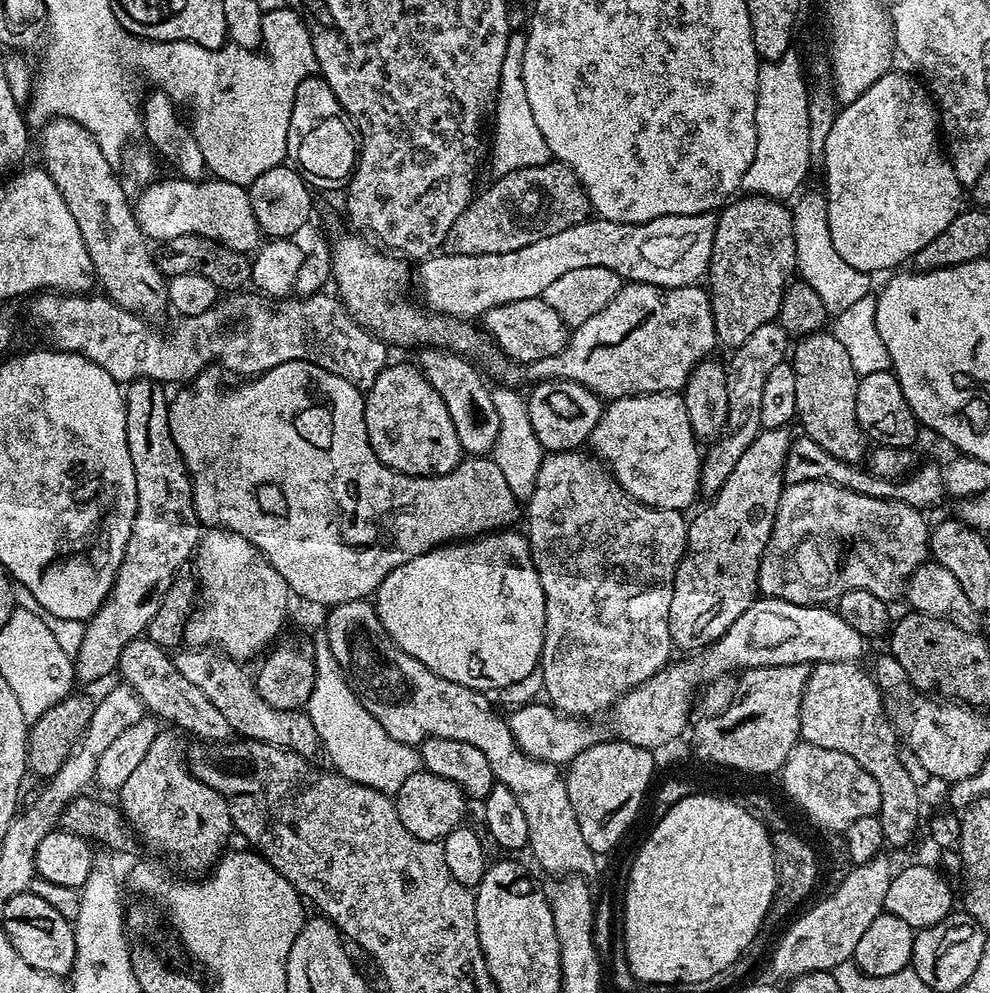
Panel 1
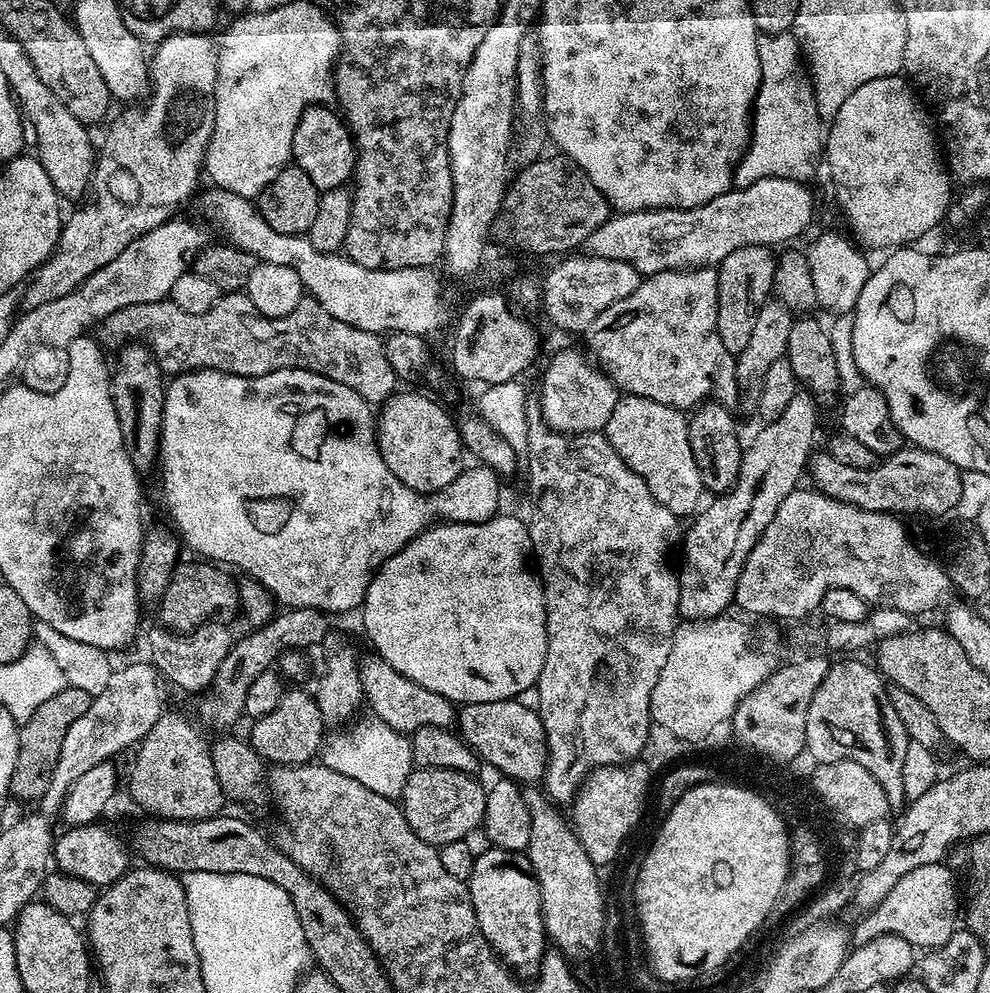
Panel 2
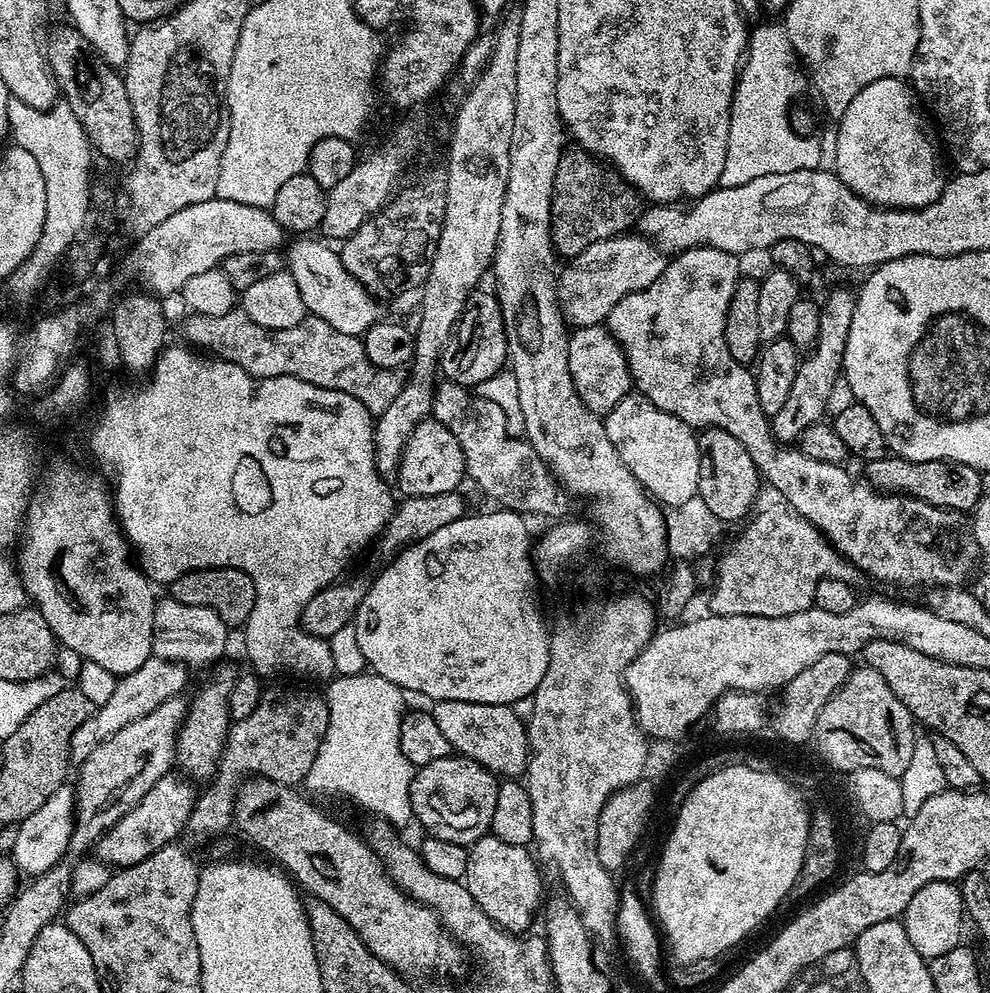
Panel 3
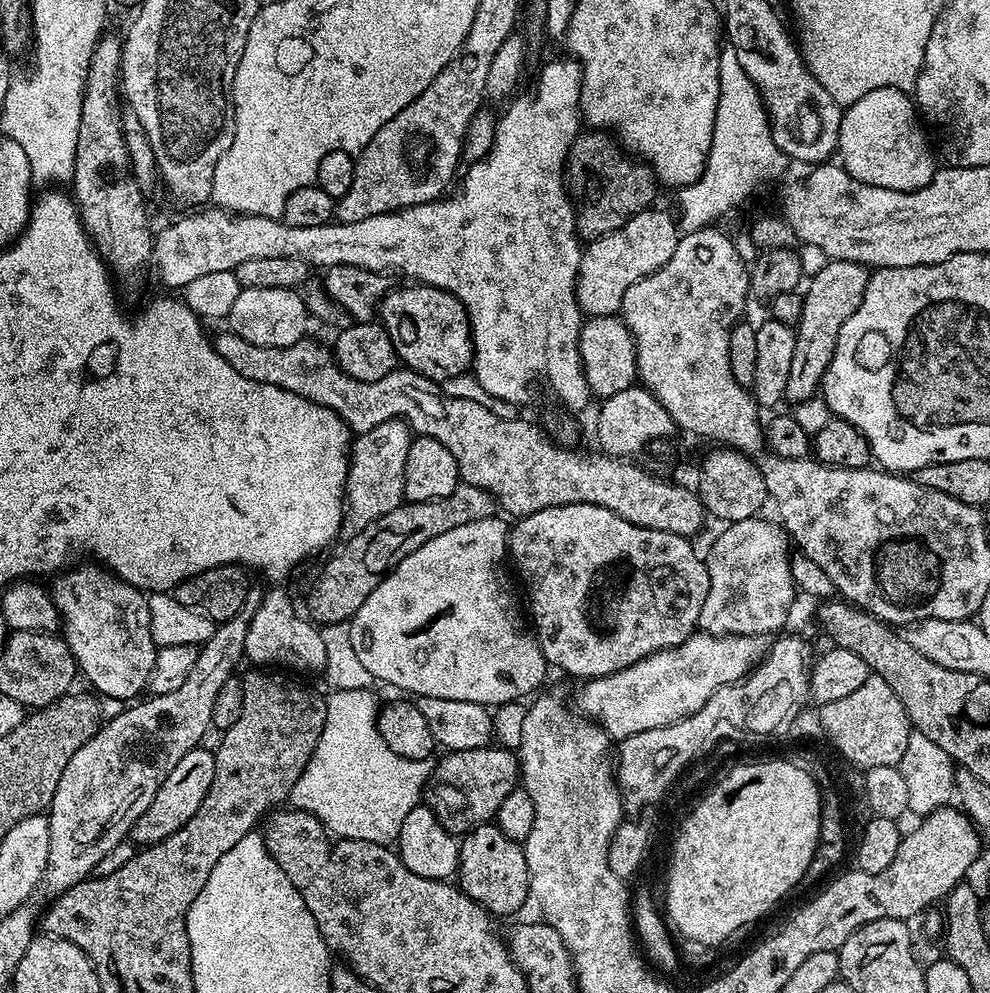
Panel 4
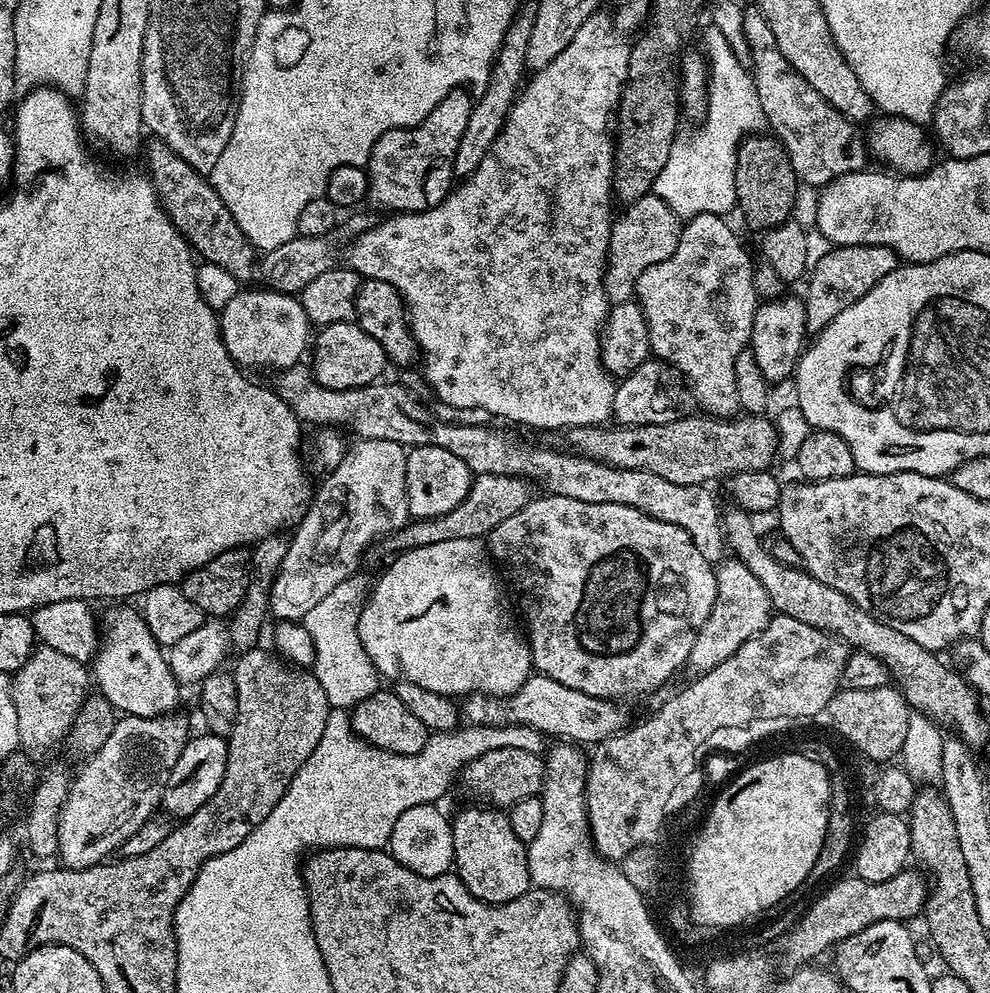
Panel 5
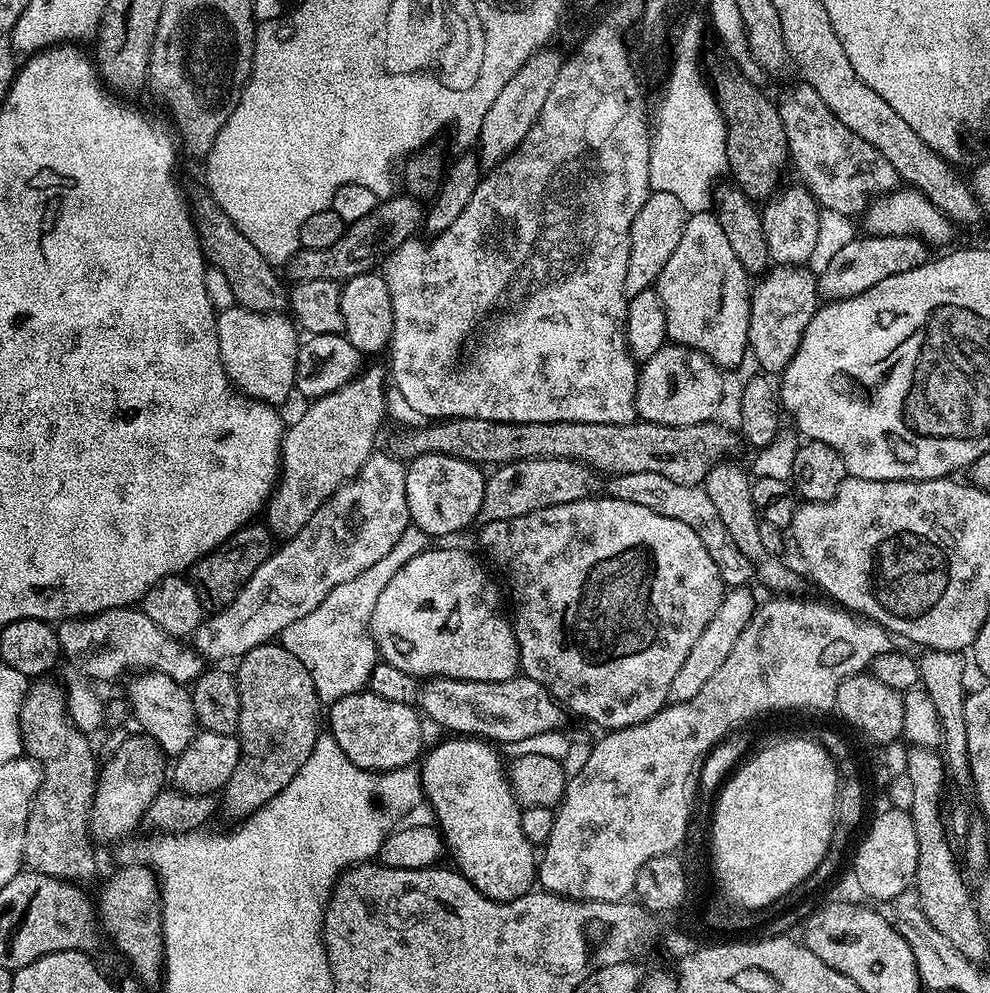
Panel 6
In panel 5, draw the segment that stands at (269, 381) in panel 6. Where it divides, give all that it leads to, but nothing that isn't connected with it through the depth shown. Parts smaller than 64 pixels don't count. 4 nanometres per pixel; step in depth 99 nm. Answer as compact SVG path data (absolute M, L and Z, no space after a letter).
M247 292L236 293L226 306L219 309L218 323L220 337L230 354L230 358L241 369L272 368L283 370L295 368L305 359L310 348L310 321L299 299L286 292Z

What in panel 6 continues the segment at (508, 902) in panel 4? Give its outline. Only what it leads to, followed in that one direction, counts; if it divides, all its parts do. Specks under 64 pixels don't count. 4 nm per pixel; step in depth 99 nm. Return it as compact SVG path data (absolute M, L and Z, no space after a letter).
M456 734L448 739L452 740L434 745L429 752L427 749L418 768L420 784L424 788L424 800L432 803L432 812L437 820L435 823L440 835L444 837L447 855L452 855L451 863L460 875L465 876L486 898L513 900L524 896L533 891L537 883L538 856L537 853L532 853L535 852L534 845L526 838L526 834L522 834L522 808L508 785L505 757L500 757L496 753L497 747L483 738Z

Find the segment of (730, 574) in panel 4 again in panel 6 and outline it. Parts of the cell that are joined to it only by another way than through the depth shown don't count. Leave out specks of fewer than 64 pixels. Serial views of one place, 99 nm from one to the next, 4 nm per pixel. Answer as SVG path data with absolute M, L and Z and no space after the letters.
M747 587L728 588L724 594L723 602L718 606L714 618L706 622L706 630L698 634L698 642L690 646L690 654L686 654L686 662L682 662L682 670L674 674L674 679L670 681L670 694L668 695L671 703L686 702L706 686L706 682L717 672L718 666L726 662L726 657L730 655L730 650L734 650L734 642L738 642L738 634L746 630L750 618L758 607L758 600L748 593Z

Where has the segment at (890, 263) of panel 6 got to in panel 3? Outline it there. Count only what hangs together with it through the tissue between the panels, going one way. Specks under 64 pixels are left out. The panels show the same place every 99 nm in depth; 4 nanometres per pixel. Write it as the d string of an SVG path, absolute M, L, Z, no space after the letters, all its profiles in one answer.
M836 288L822 300L816 343L807 349L806 355L801 359L798 374L794 374L794 382L782 410L770 417L773 437L781 445L795 445L806 426L814 426L825 419L830 389L834 387L837 375L844 367L846 338L850 334L850 322L854 322L856 298L857 293L853 289L851 292L848 288Z

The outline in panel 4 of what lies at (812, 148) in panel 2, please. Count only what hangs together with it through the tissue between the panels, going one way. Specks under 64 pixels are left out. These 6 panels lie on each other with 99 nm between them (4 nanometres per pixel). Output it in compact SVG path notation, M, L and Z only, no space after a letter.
M730 46L720 49L720 101L718 114L714 124L714 138L708 162L704 173L692 184L679 189L680 216L678 227L681 233L696 232L699 228L709 227L718 216L724 215L731 208L736 208L763 180L772 180L784 172L784 167L789 167L790 161L784 151L774 142L772 137L772 121L768 118L768 109L764 107L764 99L751 78L746 74L736 57L736 51Z

